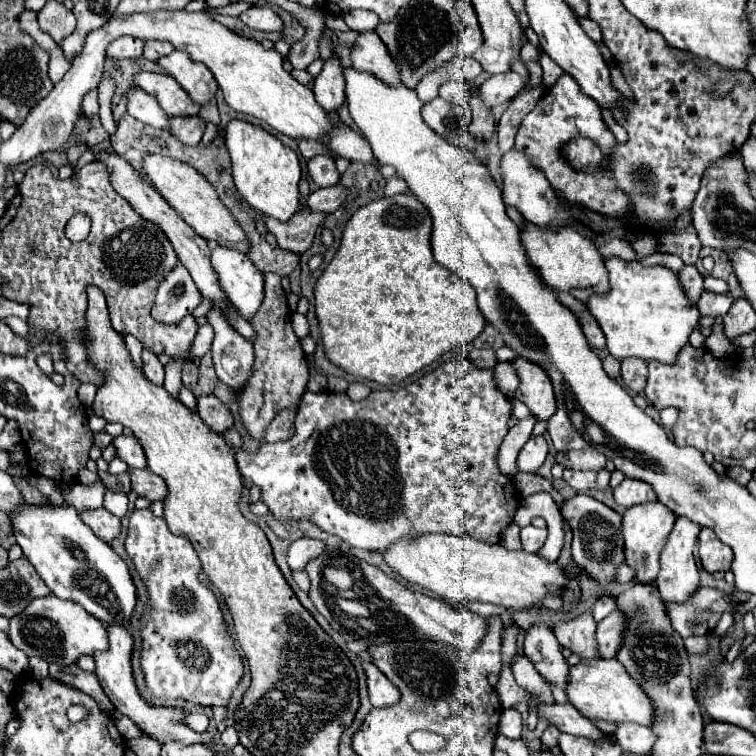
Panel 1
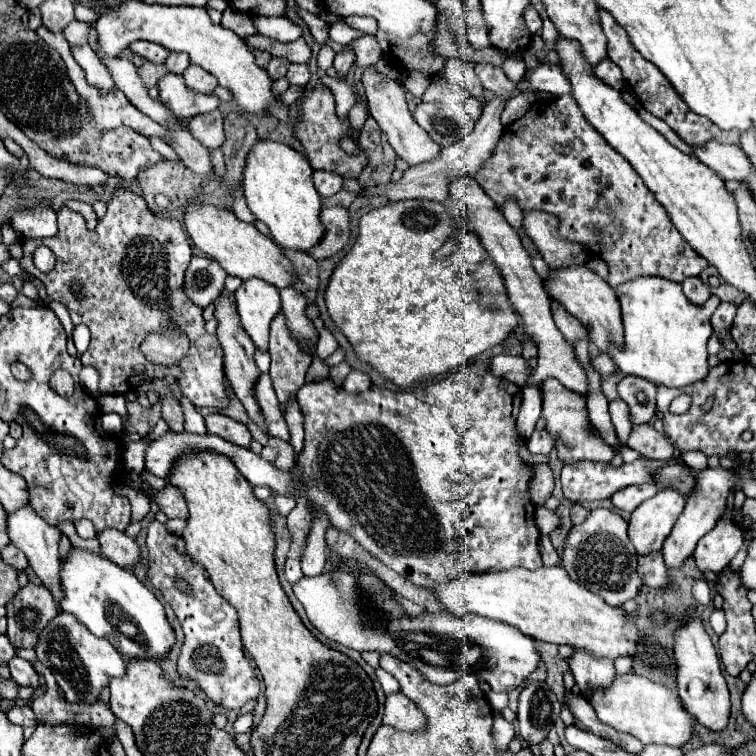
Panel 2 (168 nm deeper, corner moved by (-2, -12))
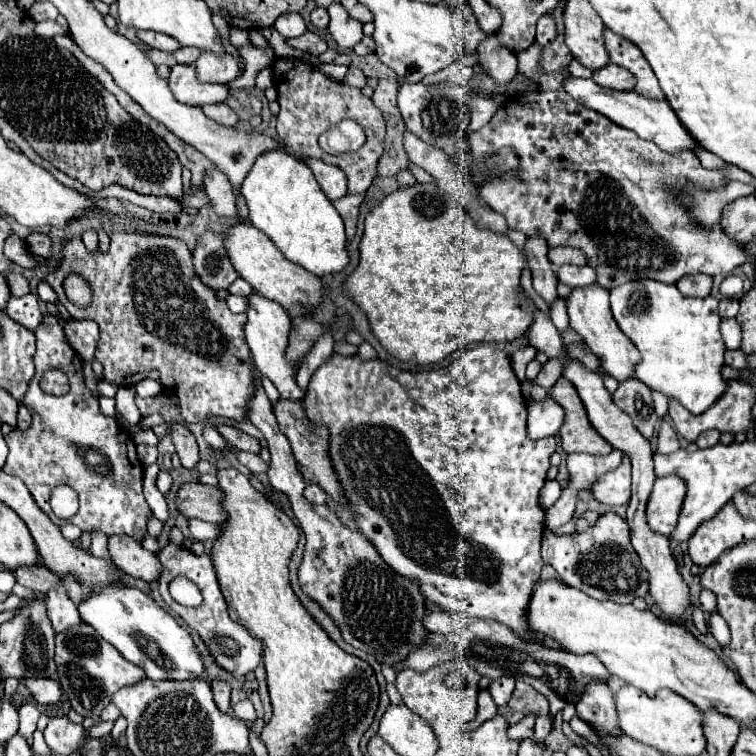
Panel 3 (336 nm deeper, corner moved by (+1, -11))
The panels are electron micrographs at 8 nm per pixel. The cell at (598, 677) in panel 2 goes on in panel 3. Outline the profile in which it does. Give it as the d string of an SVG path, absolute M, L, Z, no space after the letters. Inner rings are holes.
M593 679L585 685L585 689L577 701L577 715L591 727L599 729L601 733L621 735L621 731L617 731L613 691L609 689L609 685L605 681Z

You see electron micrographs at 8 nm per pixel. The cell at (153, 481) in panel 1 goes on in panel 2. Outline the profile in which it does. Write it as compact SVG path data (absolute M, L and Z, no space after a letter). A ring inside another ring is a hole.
M166 486L164 490L152 492L152 500L158 502L160 510L168 516L168 518L188 518L188 504L184 500L184 494L176 488L176 486Z

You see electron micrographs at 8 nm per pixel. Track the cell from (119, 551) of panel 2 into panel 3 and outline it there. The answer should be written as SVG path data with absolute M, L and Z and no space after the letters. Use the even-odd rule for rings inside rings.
M112 535L108 537L107 549L113 563L129 573L131 577L145 579L145 581L155 581L159 579L161 573L161 563L159 559L141 547L135 539L129 535Z

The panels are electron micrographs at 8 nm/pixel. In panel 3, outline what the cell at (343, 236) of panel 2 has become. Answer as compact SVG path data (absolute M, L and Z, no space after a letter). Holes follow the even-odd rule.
M345 195L337 201L333 201L333 207L339 211L341 219L345 221L347 229L347 241L353 239L355 227L357 227L357 215L359 215L359 205L363 201L363 195Z

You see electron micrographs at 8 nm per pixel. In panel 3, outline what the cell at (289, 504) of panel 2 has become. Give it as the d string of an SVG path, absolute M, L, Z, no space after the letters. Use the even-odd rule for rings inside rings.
M307 485L307 489L303 491L303 497L305 497L305 501L307 503L325 503L325 499L327 499L327 495L325 495L325 491L319 487L319 485Z

